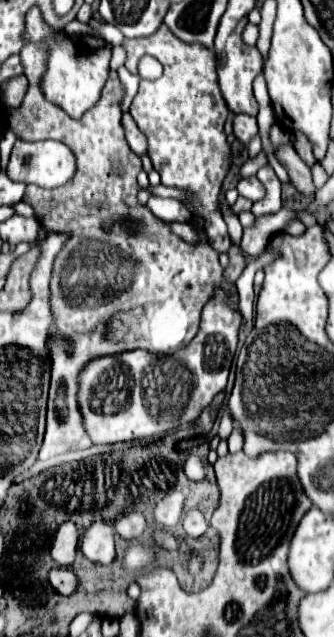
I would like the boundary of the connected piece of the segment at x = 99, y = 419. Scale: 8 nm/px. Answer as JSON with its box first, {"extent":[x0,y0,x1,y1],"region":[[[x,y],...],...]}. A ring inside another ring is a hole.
{"extent":[80,292,242,444],"region":[[[220,292],[206,304],[194,340],[170,356],[136,350],[88,364],[80,376],[80,408],[94,444],[130,444],[190,424],[226,388],[242,316],[232,312],[224,298]]]}

